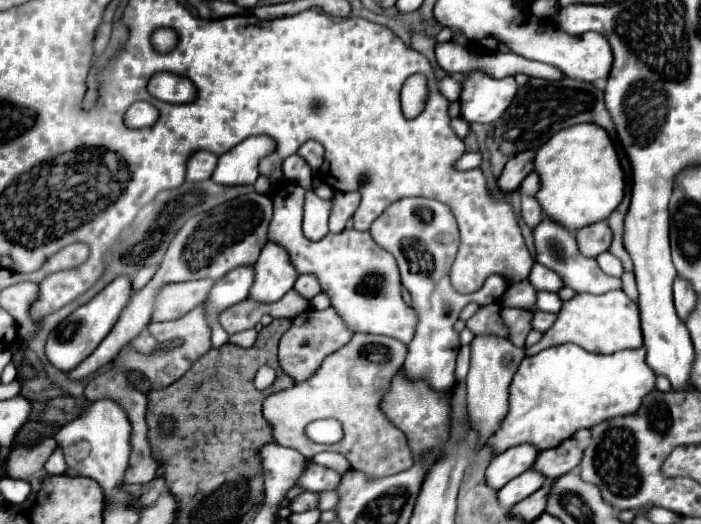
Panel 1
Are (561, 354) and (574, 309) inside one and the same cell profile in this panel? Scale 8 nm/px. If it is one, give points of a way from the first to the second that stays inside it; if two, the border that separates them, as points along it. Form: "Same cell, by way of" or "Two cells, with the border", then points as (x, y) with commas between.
Two cells, with the border (525, 356), (531, 357), (540, 353), (540, 351), (544, 351), (544, 349), (563, 345), (564, 343), (573, 343), (590, 353), (602, 355)

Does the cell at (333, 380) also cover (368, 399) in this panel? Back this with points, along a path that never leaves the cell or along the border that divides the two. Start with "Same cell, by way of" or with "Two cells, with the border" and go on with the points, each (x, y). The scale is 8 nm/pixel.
Same cell, by way of (350, 393)

